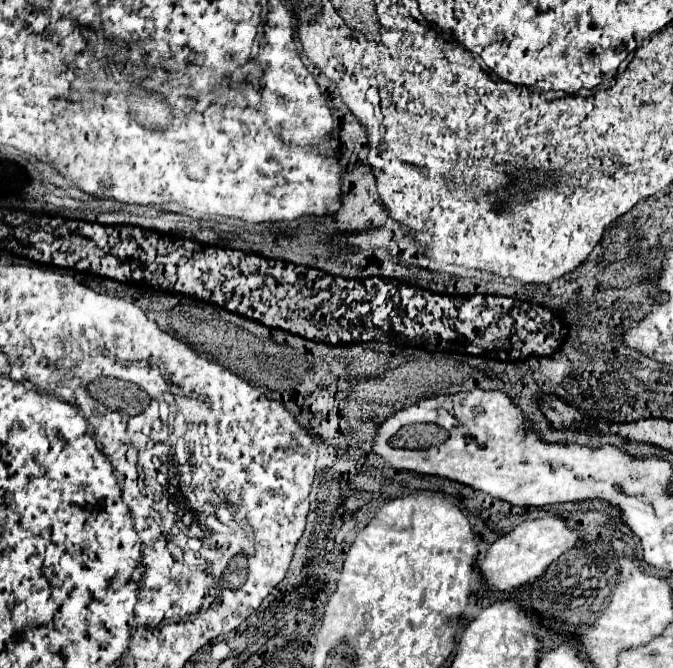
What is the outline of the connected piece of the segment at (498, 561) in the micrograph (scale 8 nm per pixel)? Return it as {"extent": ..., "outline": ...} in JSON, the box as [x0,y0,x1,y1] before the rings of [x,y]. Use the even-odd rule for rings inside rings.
{"extent":[482,516,580,590],"outline":[[[544,516],[536,520],[526,520],[518,524],[512,532],[498,538],[488,554],[482,560],[482,570],[486,574],[488,586],[492,590],[514,590],[518,586],[524,586],[530,580],[536,580],[544,574],[544,570],[556,562],[564,552],[574,548],[580,542],[580,528],[578,524],[570,524],[566,518],[560,516]]]}

